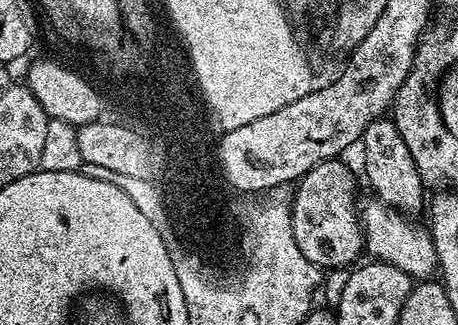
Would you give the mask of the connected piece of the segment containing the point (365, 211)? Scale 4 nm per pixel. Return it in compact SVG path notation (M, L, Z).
M369 199L361 204L358 209L360 229L364 233L365 254L374 261L381 261L387 265L398 267L408 277L413 279L428 279L437 272L436 252L434 243L427 228L420 225L416 219L409 219L398 209L389 209L381 201Z

